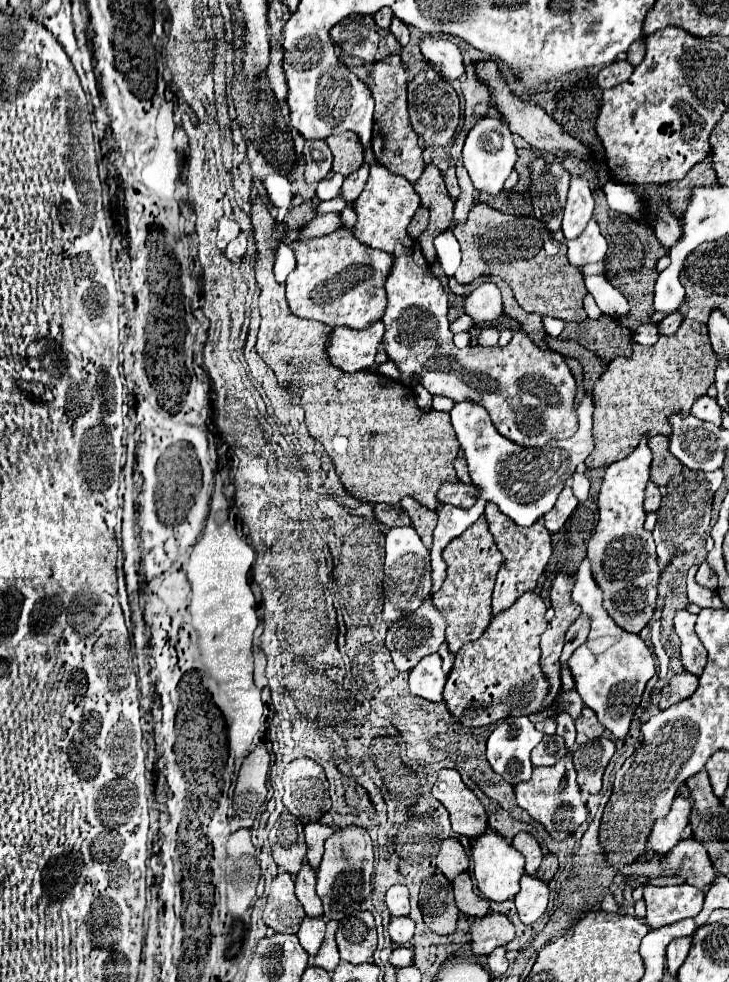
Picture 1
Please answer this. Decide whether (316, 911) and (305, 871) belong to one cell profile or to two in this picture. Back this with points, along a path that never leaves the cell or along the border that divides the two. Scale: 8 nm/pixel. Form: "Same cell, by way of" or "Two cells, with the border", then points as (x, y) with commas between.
Same cell, by way of (312, 907), (300, 878)

